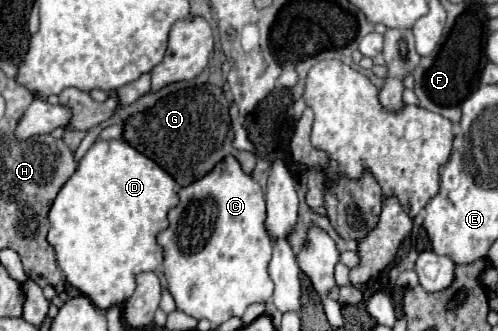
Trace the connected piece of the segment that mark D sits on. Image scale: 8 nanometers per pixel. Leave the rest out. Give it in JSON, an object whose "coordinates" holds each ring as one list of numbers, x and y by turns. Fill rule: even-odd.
{"coordinates":[[96,140,94,146,84,154,84,158,78,162,78,168,76,172,70,176,70,180,60,188,52,208,50,208,50,232,48,232,48,242,50,246,54,248,56,252,56,260,58,260,58,266,62,268,66,280,76,288,80,290,84,296,88,296,92,300,92,304,96,304,100,310,108,310,110,306,114,304,122,304,124,300,128,300,136,288,136,276,140,272,150,272,150,270,156,270,160,264,162,264,162,248,156,244,156,236,158,232,166,230,168,228,168,212,170,208,174,208,178,204,178,196,176,196,176,190,174,190,176,182,172,180,172,176,168,172,164,172,154,160,150,160,148,156,140,154,136,148,132,148,126,140]]}

